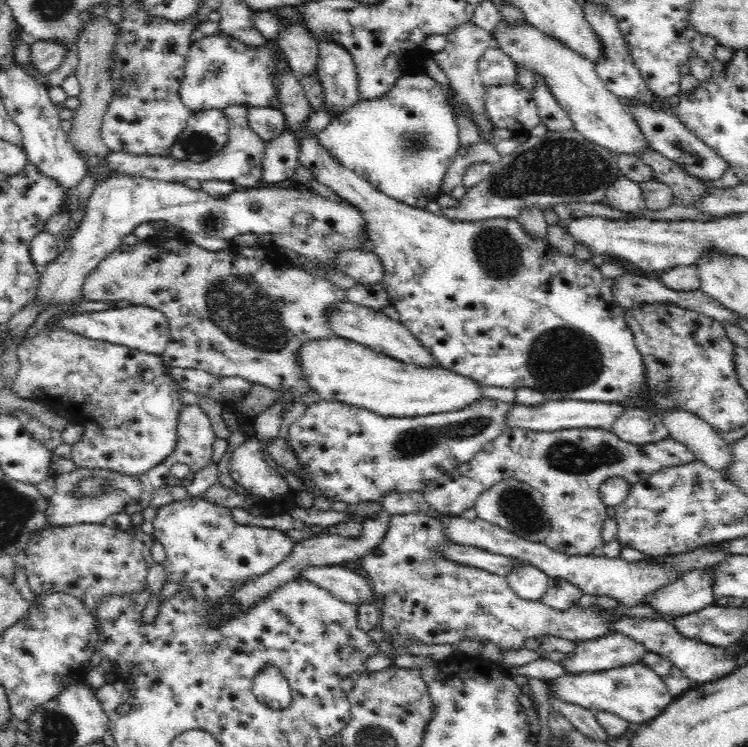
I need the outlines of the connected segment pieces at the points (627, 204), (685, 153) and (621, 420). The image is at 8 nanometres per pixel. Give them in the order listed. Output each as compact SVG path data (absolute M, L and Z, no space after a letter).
M622 174L618 175L613 183L608 186L604 203L631 215L638 215L647 208L639 182L633 181L630 177Z
M633 105L628 106L627 110L636 120L642 134L645 136L645 141L650 144L652 149L672 162L678 163L686 173L702 180L712 180L719 183L720 178L730 168L730 165L720 155L716 154L699 138L696 138L692 132L688 132L683 124L680 124L680 121L674 119L666 110L658 108L654 111L650 108Z
M638 408L622 411L612 423L611 431L632 445L655 444L669 437L668 427L662 420Z

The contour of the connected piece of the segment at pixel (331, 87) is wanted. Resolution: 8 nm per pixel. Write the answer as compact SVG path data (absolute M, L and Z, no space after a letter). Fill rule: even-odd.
M327 34L319 38L317 44L318 58L314 71L318 75L322 87L324 87L324 95L326 95L324 106L328 106L329 110L335 110L336 118L336 116L344 114L352 104L361 101L358 94L359 86L356 67L348 50L337 44L334 40L331 40Z

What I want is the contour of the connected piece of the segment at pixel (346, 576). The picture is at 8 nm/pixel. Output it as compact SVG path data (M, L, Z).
M344 565L308 568L301 576L346 604L354 604L357 607L360 604L373 604L379 609L378 597L369 582Z

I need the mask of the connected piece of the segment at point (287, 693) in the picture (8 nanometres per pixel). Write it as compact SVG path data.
M265 664L262 670L256 672L251 682L253 695L272 710L288 708L291 703L292 693L288 679L278 667Z

